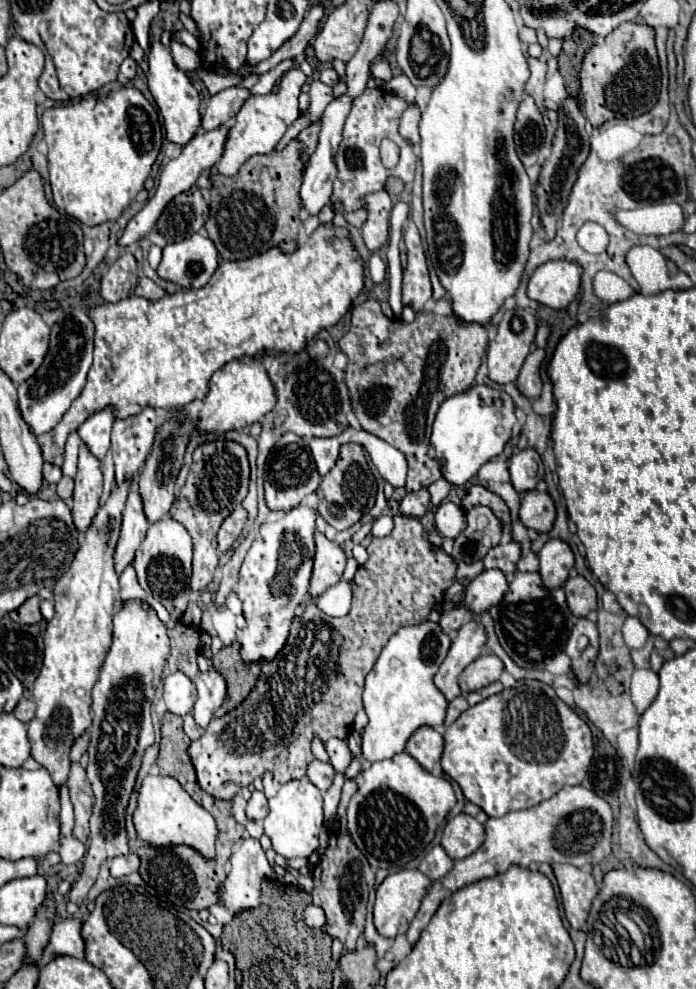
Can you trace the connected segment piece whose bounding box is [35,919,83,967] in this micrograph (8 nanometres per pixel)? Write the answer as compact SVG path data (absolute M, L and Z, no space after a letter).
M65 919L61 923L55 923L51 929L51 941L43 949L41 959L35 963L37 967L47 965L51 959L59 955L71 955L71 957L83 957L83 937L79 933L81 921L79 919Z

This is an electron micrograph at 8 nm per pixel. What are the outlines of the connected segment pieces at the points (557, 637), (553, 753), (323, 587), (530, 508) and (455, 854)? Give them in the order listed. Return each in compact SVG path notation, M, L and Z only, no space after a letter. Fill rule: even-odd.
M515 573L509 593L499 603L499 621L495 623L495 633L505 653L521 669L543 669L547 659L565 649L575 621L577 619L567 607L563 589L543 587L539 573Z
M519 681L511 689L503 689L497 695L491 695L489 699L483 699L481 703L469 707L465 713L459 715L455 723L451 723L445 729L445 749L441 757L441 767L445 775L449 775L453 781L459 783L463 795L481 807L489 817L503 817L511 811L529 809L537 805L541 799L553 797L563 785L579 785L587 771L593 757L593 739L587 723L579 719L577 713L573 713L557 695L555 691L541 683L541 681ZM511 699L511 719L515 725L511 725L511 741L505 735L503 725L503 713Z
M315 533L315 565L313 565L313 579L311 579L311 597L323 595L329 587L337 585L345 571L345 553L341 547L321 533Z
M529 491L521 501L519 519L527 529L535 529L537 533L551 531L555 523L555 505L549 493Z
M459 813L457 817L447 821L441 837L441 847L447 851L451 859L463 859L477 851L483 839L485 839L483 825L475 817Z

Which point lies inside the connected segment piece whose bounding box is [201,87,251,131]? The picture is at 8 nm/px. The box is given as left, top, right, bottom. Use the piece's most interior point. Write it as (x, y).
(222, 107)

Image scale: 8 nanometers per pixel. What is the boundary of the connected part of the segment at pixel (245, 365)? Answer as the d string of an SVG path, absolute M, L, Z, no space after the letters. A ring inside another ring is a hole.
M241 357L233 363L227 363L211 377L209 393L203 399L203 409L199 411L195 431L199 431L201 435L207 433L223 435L233 429L243 431L249 425L261 421L273 407L275 407L273 383L269 383L269 377L263 369L263 359Z

